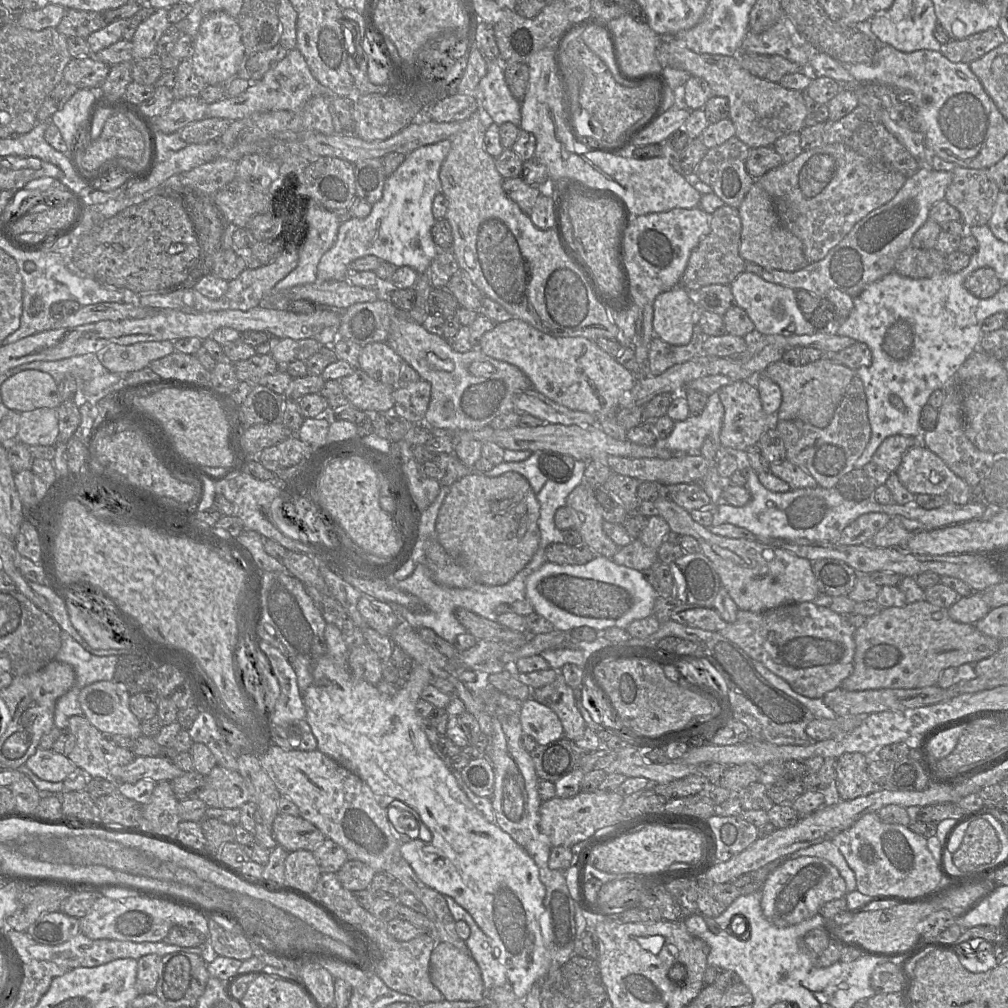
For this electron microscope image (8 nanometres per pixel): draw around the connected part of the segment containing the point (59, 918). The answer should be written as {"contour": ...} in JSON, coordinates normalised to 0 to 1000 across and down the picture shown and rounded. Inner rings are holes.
{"contour":[[[55,904],[42,908],[26,925],[38,936],[59,938],[79,926],[79,912]]]}

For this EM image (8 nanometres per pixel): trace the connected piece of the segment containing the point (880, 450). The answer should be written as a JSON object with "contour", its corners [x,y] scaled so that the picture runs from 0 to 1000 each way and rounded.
{"contour":[[[916,431],[915,433],[882,433],[872,441],[864,457],[886,469],[893,462],[897,449],[907,442],[916,442]]]}

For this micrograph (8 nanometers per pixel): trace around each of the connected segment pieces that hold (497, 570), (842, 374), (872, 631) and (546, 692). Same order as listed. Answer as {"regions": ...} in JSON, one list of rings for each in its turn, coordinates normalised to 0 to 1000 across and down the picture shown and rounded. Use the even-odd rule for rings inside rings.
{"regions":[[[[471,467],[452,476],[436,504],[431,535],[472,578],[500,580],[529,554],[535,544],[536,500],[524,476],[513,468],[484,473]]],[[[818,352],[800,362],[785,363],[776,357],[764,361],[758,372],[769,379],[776,390],[775,403],[768,417],[795,417],[812,425],[820,424],[848,370]]],[[[918,594],[896,602],[882,602],[848,624],[846,666],[835,679],[840,686],[907,684],[928,681],[937,665],[967,659],[987,649],[993,638],[973,628],[966,619],[943,614],[940,604]]],[[[557,667],[549,677],[528,684],[527,691],[553,708],[561,731],[570,735],[578,729],[580,715],[570,698],[569,685],[562,679]]]]}

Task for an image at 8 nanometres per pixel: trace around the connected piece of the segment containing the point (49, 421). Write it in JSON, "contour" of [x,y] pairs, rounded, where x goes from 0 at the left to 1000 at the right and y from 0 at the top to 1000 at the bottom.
{"contour":[[[40,405],[21,410],[17,435],[27,443],[55,442],[58,438],[56,407]]]}

